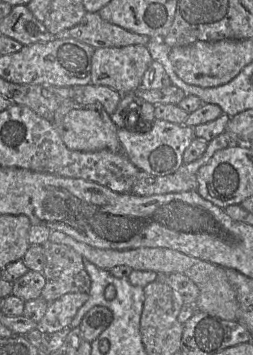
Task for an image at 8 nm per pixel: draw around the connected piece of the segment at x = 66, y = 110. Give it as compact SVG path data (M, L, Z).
M65 101L55 111L52 125L56 128L64 144L74 151L98 151L108 149L113 152L122 152L118 139L118 127L101 104L78 104L74 101Z

